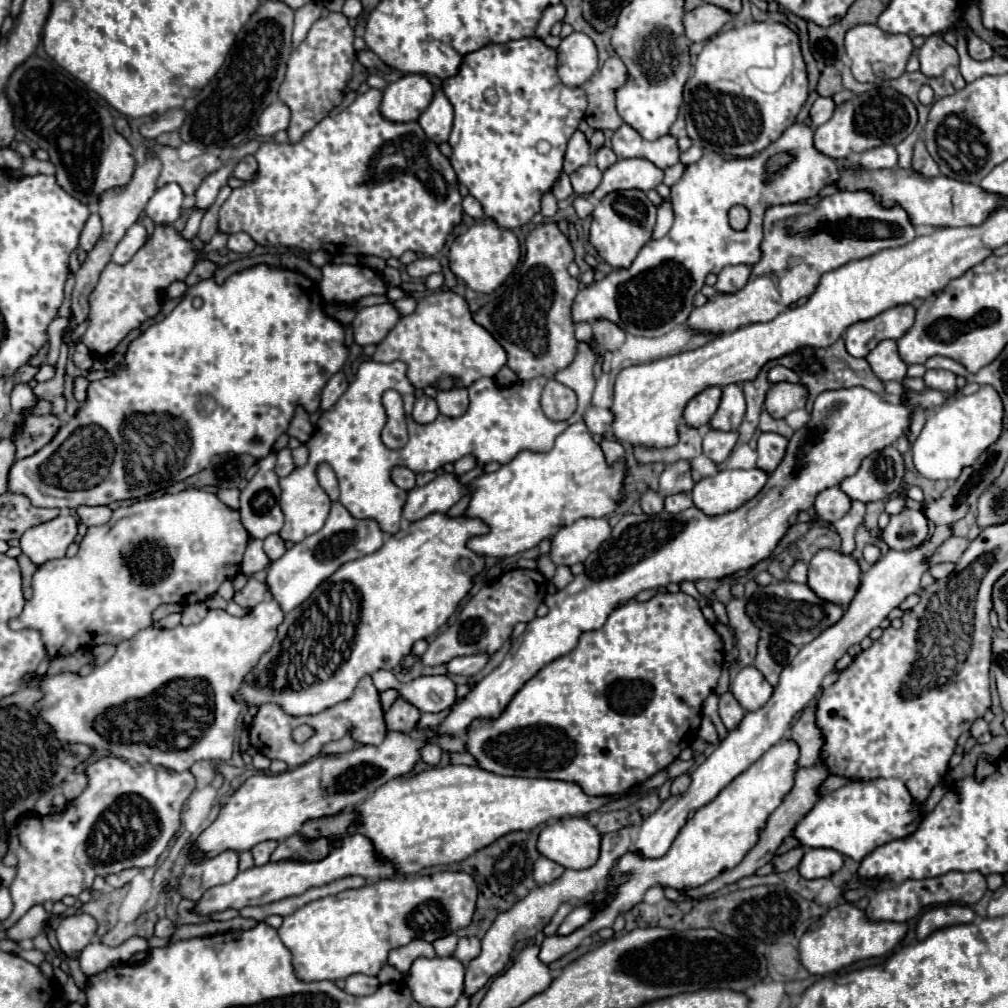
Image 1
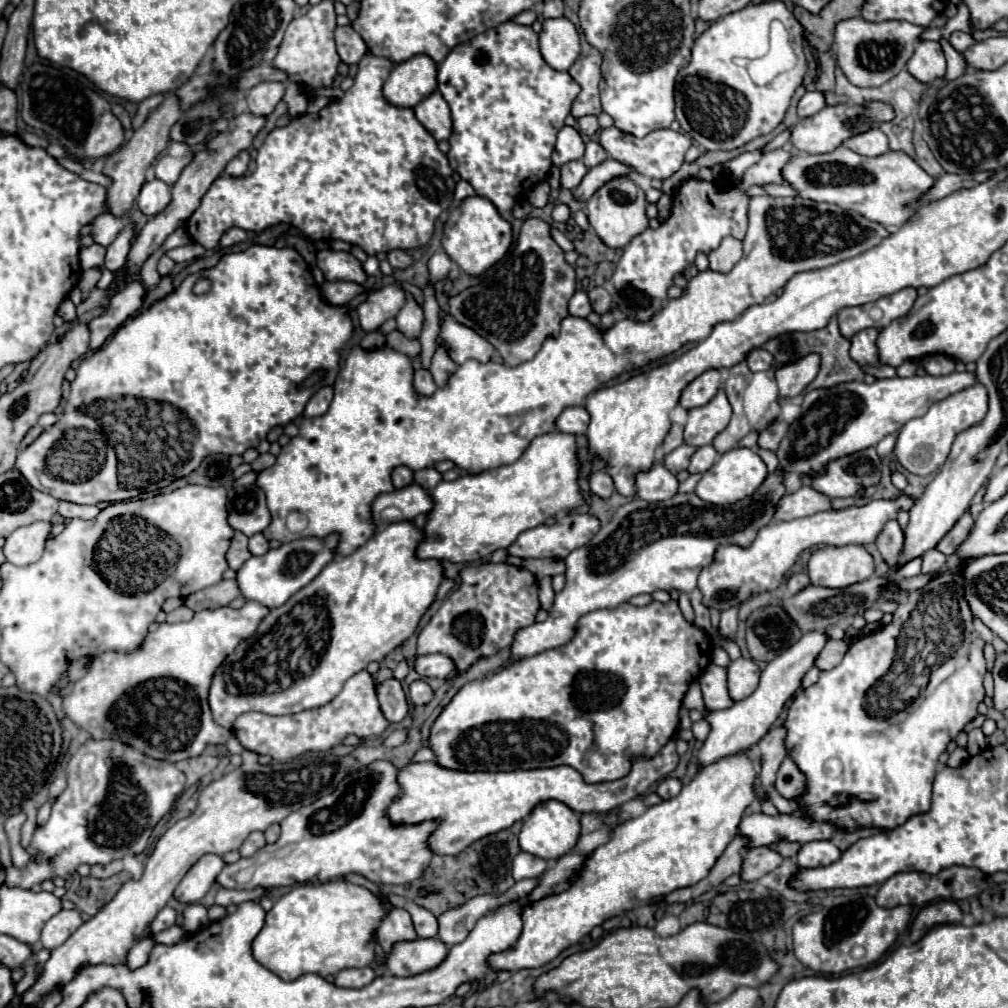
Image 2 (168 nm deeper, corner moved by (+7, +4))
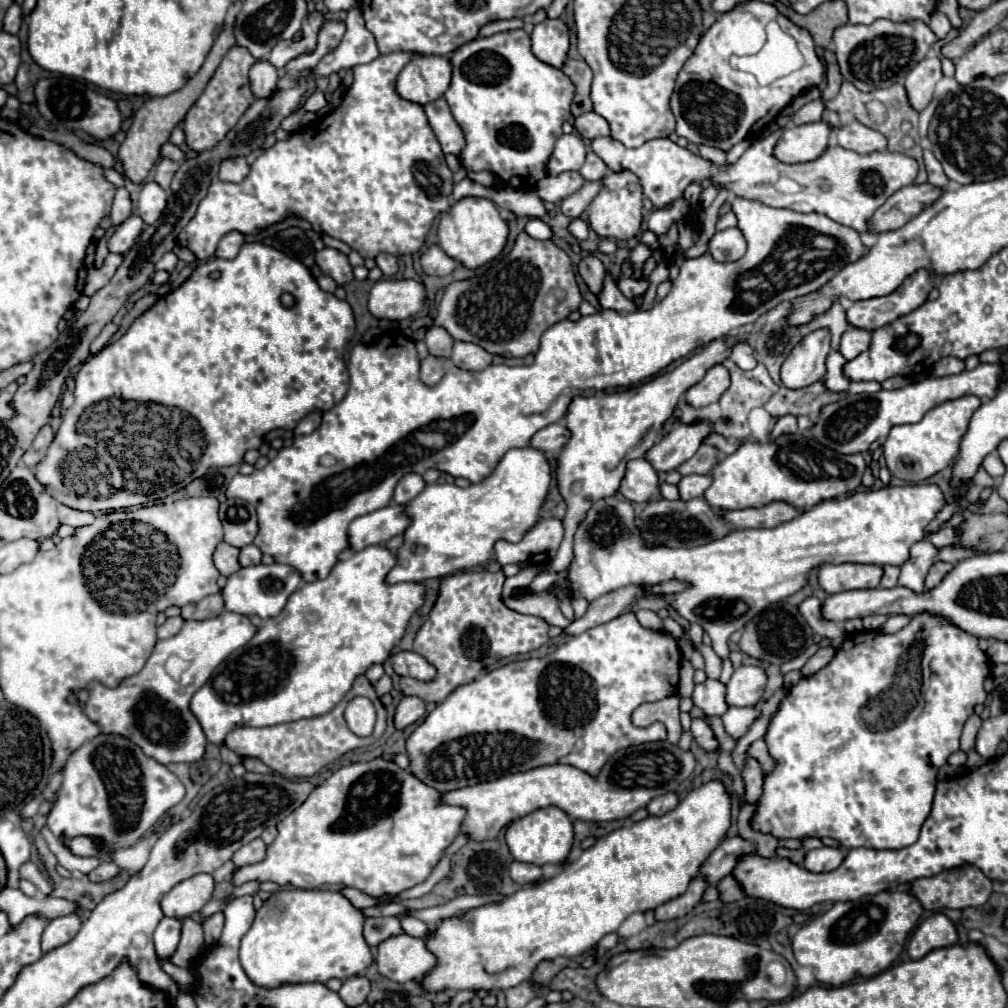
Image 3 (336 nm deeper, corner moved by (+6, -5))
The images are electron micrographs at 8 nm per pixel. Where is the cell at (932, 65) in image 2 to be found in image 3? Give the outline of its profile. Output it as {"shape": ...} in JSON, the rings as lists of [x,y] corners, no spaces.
{"shape":[[[937,56],[923,58],[905,78],[907,96],[911,100],[911,106],[915,110],[923,110],[935,92],[935,84],[943,78],[941,72],[941,60]]]}

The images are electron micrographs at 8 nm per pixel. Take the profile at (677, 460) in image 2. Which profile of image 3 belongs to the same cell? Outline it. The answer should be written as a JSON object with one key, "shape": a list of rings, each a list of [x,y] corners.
{"shape":[[[701,444],[699,448],[701,452],[695,454],[691,460],[683,462],[677,472],[681,476],[687,476],[687,474],[703,474],[703,472],[709,472],[713,466],[715,466],[715,448],[713,446],[707,446],[707,444]]]}

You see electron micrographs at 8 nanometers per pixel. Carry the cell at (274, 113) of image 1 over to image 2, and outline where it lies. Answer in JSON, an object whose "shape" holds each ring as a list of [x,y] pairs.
{"shape":[[[266,81],[266,83],[258,83],[254,85],[248,95],[248,109],[254,115],[270,115],[274,111],[274,107],[278,105],[278,101],[284,97],[284,85],[276,83],[276,81]]]}

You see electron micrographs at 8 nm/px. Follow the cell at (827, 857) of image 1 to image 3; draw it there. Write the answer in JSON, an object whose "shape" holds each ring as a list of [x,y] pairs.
{"shape":[[[821,846],[821,848],[815,848],[815,850],[807,852],[807,856],[805,856],[805,868],[809,872],[831,872],[831,870],[841,866],[843,858],[845,856],[841,854],[839,848]]]}

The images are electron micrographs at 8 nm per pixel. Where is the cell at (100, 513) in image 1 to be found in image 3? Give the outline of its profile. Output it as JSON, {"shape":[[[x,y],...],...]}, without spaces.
{"shape":[[[59,504],[59,522],[67,524],[67,526],[73,526],[73,528],[79,528],[79,526],[93,524],[95,522],[95,514],[73,510],[73,508],[67,508],[67,506]]]}

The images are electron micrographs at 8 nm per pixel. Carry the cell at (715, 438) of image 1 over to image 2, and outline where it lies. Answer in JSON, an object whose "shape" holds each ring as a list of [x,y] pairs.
{"shape":[[[704,445],[692,455],[688,473],[706,473],[716,463],[716,459],[718,459],[716,449],[712,445]]]}

